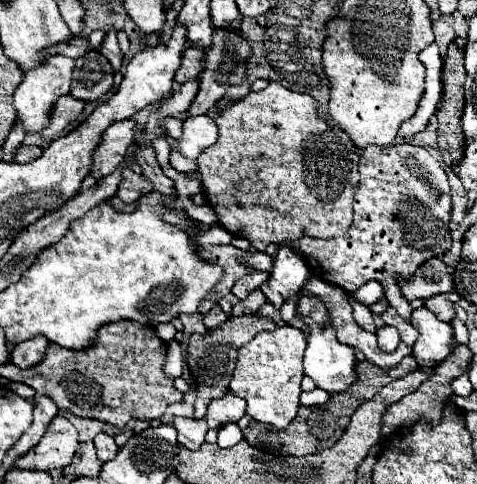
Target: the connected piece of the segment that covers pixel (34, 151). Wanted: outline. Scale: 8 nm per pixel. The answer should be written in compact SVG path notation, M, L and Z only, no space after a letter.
M20 145L20 147L14 151L14 161L18 161L18 163L28 163L28 161L40 157L40 155L42 155L42 149L38 149L38 147L34 147L34 145Z

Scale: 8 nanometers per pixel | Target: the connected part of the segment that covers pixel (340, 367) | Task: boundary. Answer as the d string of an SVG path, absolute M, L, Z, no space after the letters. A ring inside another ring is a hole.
M302 295L296 301L296 317L300 317L310 331L308 347L304 353L304 373L316 383L316 387L320 387L332 395L350 389L354 385L354 381L358 379L358 371L356 371L358 361L354 355L354 349L338 341L324 301L318 295Z

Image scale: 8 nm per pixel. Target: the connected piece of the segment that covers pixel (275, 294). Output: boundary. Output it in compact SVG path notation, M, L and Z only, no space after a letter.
M282 245L276 253L270 279L260 289L268 297L268 301L276 309L280 309L288 299L300 293L308 275L310 275L310 269L306 261L300 255L296 255L292 247Z

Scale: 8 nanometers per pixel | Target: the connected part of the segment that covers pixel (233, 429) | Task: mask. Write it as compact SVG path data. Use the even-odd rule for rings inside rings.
M224 423L218 427L218 445L220 447L234 447L238 441L242 441L242 431L236 423Z

